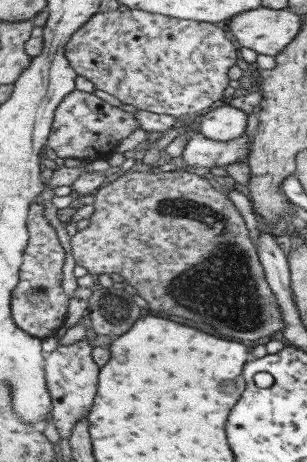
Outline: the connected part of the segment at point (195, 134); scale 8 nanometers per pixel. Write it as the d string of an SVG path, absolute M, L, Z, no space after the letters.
M188 125L175 128L177 136L182 133L188 135L180 160L186 163L190 171L206 173L213 166L225 167L233 162L247 163L250 142L245 134L232 138L228 142L214 142L202 136L199 128L192 130Z

